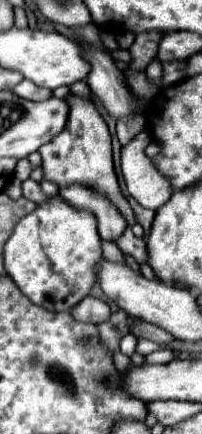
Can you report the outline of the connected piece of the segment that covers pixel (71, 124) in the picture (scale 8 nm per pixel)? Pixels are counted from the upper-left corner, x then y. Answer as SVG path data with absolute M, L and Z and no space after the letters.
M70 93L64 97L64 101L68 103L68 121L64 131L58 133L50 143L38 149L42 155L44 179L54 181L58 187L66 187L70 183L98 187L98 191L106 193L116 203L116 207L126 217L128 225L134 225L134 213L118 189L118 179L112 167L112 145L110 145L110 133L108 133L106 121L94 107L94 103L86 97L78 97Z

